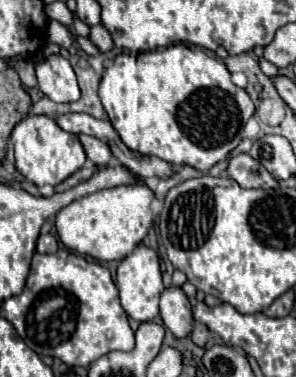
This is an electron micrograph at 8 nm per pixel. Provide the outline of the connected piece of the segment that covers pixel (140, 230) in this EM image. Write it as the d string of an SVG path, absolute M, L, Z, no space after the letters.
M142 182L98 190L60 210L56 214L56 232L62 244L78 254L88 254L102 262L122 260L148 236L154 222L154 212L150 208L152 200L154 192Z

